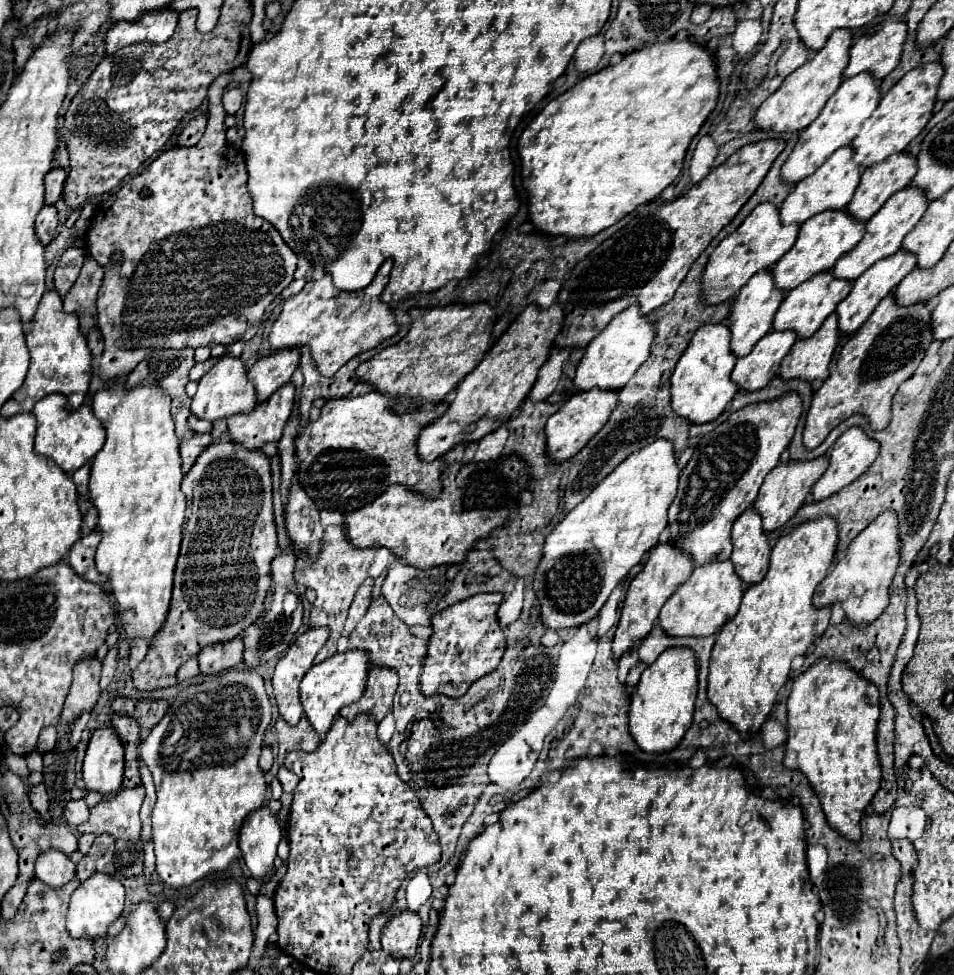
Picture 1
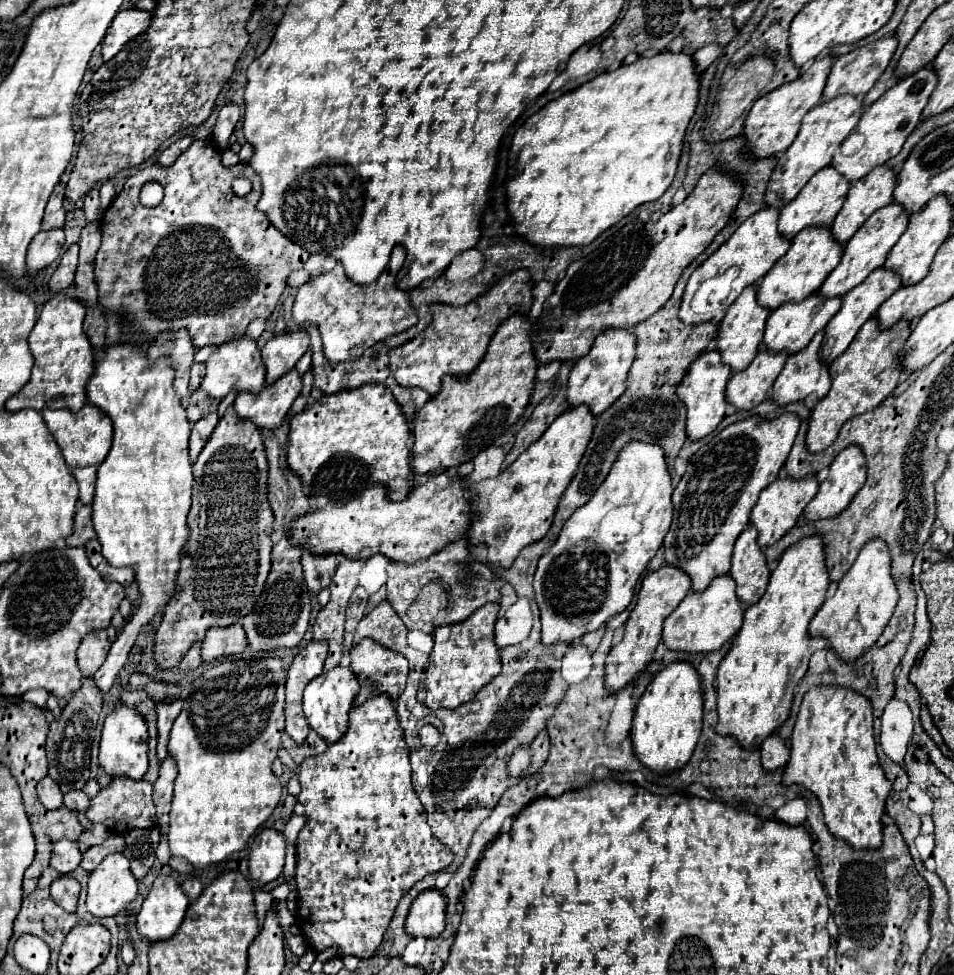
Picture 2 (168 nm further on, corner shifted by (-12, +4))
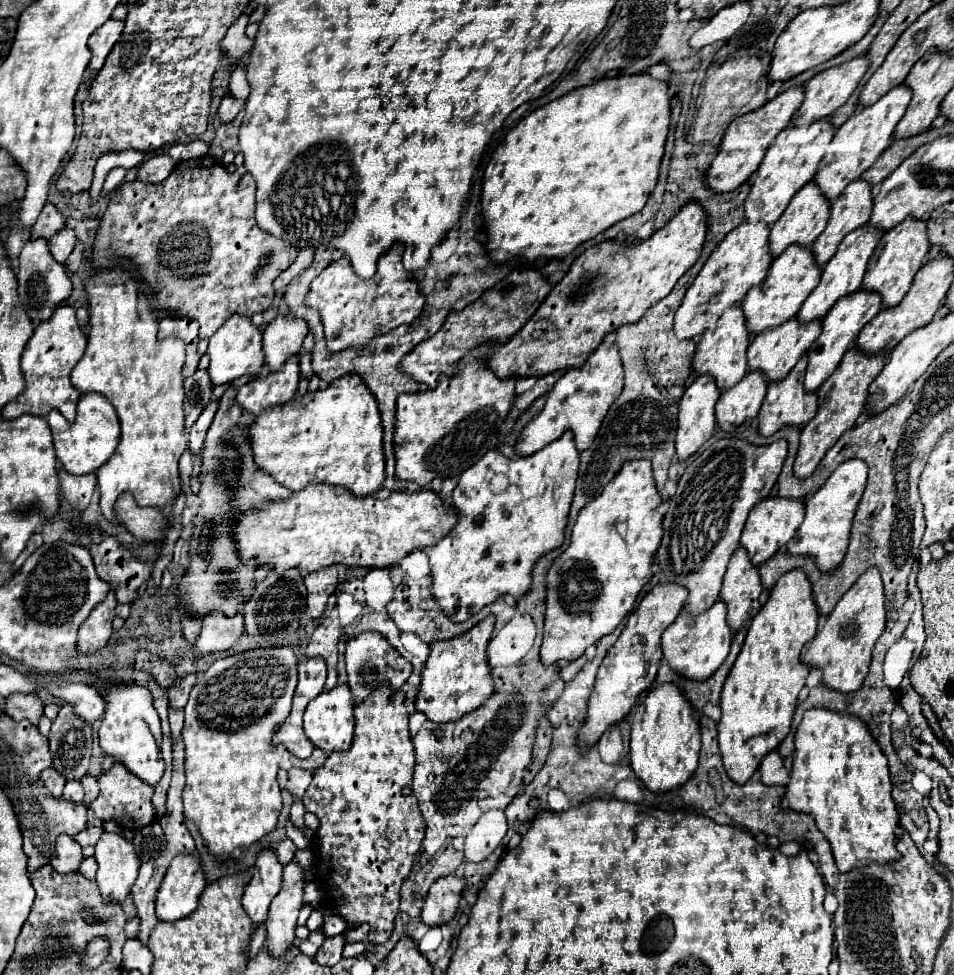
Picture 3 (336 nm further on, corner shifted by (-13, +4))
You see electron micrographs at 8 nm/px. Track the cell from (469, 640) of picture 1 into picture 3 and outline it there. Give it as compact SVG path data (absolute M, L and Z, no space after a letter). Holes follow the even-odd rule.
M487 616L477 626L451 640L431 642L431 652L425 662L415 710L423 712L433 722L451 722L479 708L493 694L493 676L487 662L487 644L491 640L495 616Z

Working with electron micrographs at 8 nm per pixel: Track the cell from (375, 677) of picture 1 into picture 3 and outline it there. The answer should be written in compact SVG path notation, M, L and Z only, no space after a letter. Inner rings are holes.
M361 632L349 638L345 650L345 662L349 676L347 684L355 696L355 702L363 702L381 684L387 684L391 690L399 690L407 682L413 670L411 662L407 662L401 654L397 654L397 650L393 650L393 646L389 646L389 642L385 642L385 638L381 638L381 634L377 632Z

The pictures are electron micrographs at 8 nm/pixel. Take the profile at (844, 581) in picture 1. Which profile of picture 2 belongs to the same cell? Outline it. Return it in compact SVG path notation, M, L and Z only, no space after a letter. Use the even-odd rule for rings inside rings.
M876 538L860 550L848 574L838 582L834 596L820 606L808 626L808 634L828 640L828 646L838 658L842 658L842 662L854 662L864 654L864 650L872 648L872 644L884 632L896 602L898 592L890 574L888 548L886 542Z

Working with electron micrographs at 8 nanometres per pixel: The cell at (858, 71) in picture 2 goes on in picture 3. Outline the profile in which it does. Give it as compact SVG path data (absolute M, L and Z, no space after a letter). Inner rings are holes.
M861 54L861 56L853 58L853 60L847 60L847 62L839 64L839 66L833 66L829 70L819 72L815 78L811 78L805 84L805 100L803 100L801 108L797 110L797 114L793 116L791 124L809 124L809 122L815 122L819 118L831 116L839 106L843 106L843 102L849 100L849 96L855 92L855 88L859 86L861 78L865 76L867 70L869 70L869 56Z

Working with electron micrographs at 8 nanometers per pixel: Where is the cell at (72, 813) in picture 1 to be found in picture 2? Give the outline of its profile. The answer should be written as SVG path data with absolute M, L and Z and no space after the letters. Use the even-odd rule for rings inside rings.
M72 790L72 792L66 792L64 794L64 804L70 808L70 810L76 810L78 814L84 814L90 806L90 798L82 792L82 790Z

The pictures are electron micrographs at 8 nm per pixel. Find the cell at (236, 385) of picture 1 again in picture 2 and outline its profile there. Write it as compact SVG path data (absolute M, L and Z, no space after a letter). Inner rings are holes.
M248 336L232 338L228 342L220 344L216 348L216 352L210 354L204 364L206 364L206 376L202 380L202 390L212 398L222 400L230 390L256 392L256 390L262 390L266 386L266 378L264 378L266 370L264 370L260 350L258 350L256 342L252 338L248 338Z

